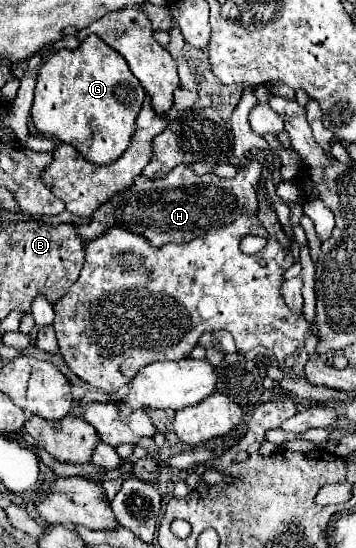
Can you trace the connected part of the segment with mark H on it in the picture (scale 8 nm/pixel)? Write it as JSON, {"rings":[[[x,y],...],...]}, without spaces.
{"rings":[[[245,86],[241,102],[237,104],[230,124],[235,136],[235,156],[241,160],[237,166],[237,176],[227,180],[221,176],[197,176],[189,166],[175,166],[165,178],[149,180],[145,176],[137,176],[133,188],[113,196],[105,206],[101,206],[95,214],[91,224],[77,226],[77,234],[89,242],[101,236],[109,226],[123,226],[135,234],[145,236],[153,246],[163,246],[169,242],[189,242],[195,236],[205,234],[209,228],[227,226],[227,216],[237,216],[239,210],[249,210],[251,214],[257,212],[257,194],[255,186],[259,182],[259,174],[263,166],[257,160],[247,160],[251,148],[267,148],[267,142],[253,134],[249,128],[249,112],[257,106],[253,96],[253,88]]]}

